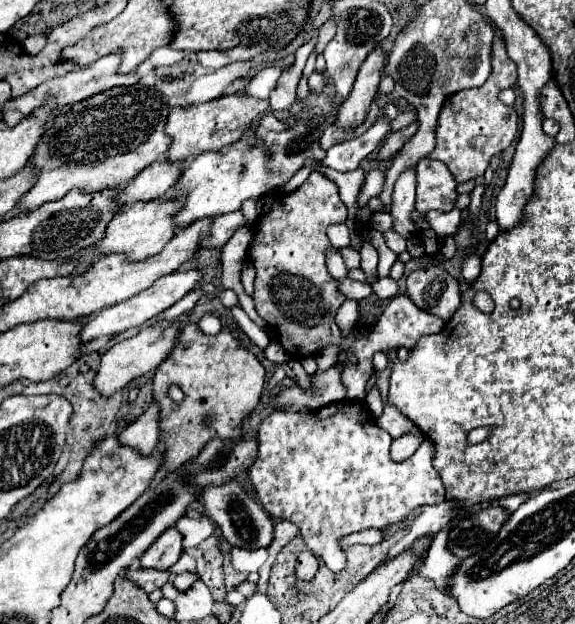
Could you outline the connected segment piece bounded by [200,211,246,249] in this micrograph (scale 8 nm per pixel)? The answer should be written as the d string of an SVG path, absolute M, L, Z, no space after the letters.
M240 211L214 217L210 221L210 231L200 239L200 249L220 249L220 247L224 247L226 241L234 235L234 231L242 225L246 225L246 221L244 221Z

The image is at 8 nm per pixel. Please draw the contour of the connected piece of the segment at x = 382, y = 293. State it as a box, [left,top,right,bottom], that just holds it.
[372,277,398,299]

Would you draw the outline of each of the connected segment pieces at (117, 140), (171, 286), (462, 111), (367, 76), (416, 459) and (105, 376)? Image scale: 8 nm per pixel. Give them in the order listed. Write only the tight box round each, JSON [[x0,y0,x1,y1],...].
[[16,85,170,213],[78,269,202,343],[428,34,518,183],[336,47,386,127],[248,401,444,573],[94,321,178,397]]

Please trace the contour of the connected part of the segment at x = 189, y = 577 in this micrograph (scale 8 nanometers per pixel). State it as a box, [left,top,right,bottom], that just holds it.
[174,573,198,591]

